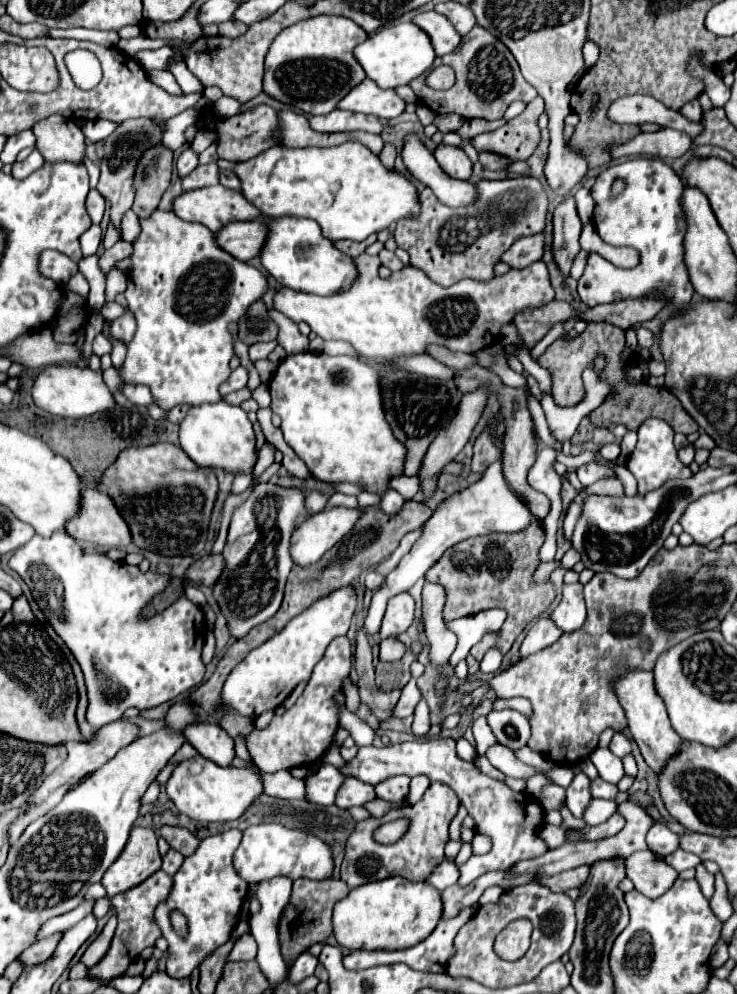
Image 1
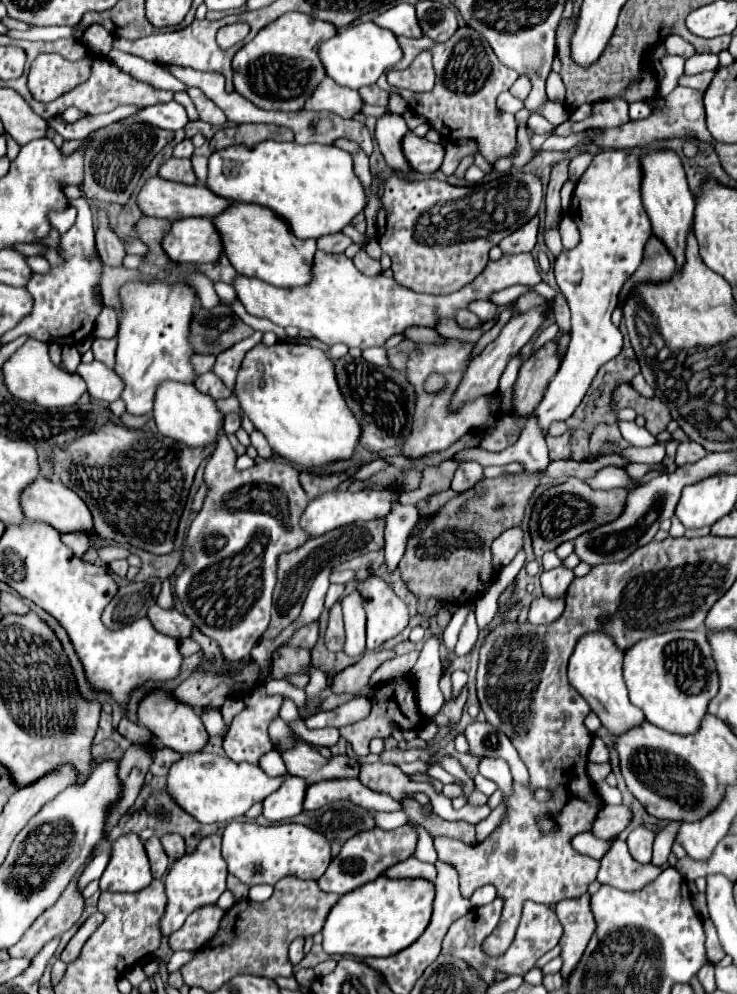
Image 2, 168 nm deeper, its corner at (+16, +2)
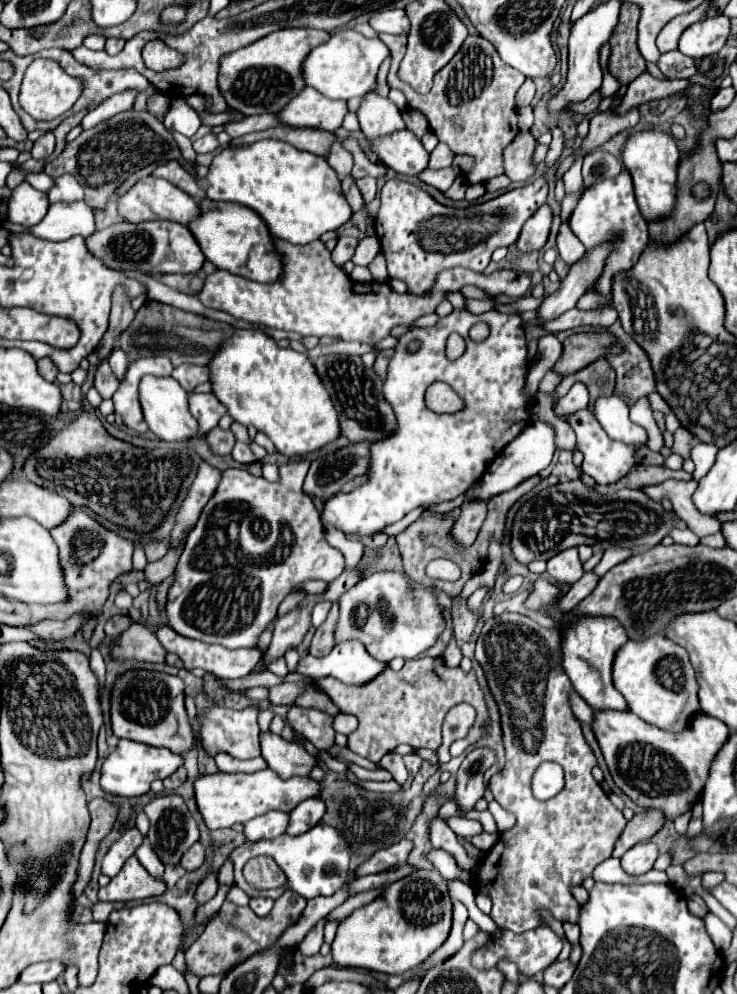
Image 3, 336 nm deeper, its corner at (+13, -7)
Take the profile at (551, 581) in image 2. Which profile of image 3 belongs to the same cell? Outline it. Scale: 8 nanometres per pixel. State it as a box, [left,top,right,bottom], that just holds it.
[547,549,583,585]

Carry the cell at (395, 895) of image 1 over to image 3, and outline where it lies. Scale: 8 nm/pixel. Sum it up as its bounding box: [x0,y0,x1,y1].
[331,869,451,975]

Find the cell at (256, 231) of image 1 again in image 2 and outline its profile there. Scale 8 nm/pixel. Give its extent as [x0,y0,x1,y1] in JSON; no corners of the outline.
[162,216,222,264]

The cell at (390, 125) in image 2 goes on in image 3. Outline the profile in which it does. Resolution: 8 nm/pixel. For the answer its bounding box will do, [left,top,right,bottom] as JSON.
[357,91,405,141]

